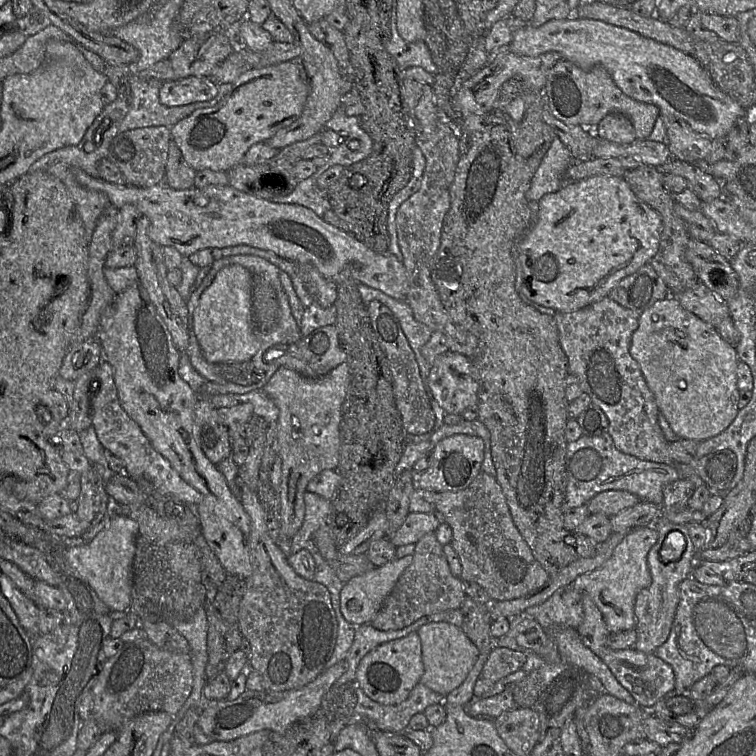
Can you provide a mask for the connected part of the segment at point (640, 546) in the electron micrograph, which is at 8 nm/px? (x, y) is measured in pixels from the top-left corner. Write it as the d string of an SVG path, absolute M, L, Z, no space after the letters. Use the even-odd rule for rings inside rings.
M653 525L633 528L626 532L623 540L614 549L609 560L593 571L578 576L572 586L582 593L588 593L600 609L610 634L635 629L635 602L641 590L651 585L652 577L648 554L658 540Z

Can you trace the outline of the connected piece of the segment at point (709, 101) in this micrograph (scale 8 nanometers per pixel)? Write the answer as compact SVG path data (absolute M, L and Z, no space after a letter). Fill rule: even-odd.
M571 16L567 19L550 20L540 27L533 27L528 23L514 33L509 48L510 52L530 57L557 52L562 59L571 61L584 70L597 65L603 66L625 95L640 102L653 104L660 109L661 113L668 113L684 120L692 130L711 140L726 137L736 121L747 115L747 110L723 92L692 55L643 37L634 31L599 20Z

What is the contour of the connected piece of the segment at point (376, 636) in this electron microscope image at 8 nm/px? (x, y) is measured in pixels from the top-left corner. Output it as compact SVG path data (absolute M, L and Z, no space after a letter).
M422 617L414 623L400 630L381 631L374 628L371 624L362 624L355 626L355 637L351 648L345 658L347 661L347 669L337 680L336 684L343 685L345 683L353 683L356 680L356 669L360 660L375 647L407 636L412 632L428 624L426 617Z

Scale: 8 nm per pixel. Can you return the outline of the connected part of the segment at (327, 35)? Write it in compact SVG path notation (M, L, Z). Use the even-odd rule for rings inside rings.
M325 19L308 24L311 34L325 44L334 54L341 70L348 70L350 54L342 31L331 26Z

